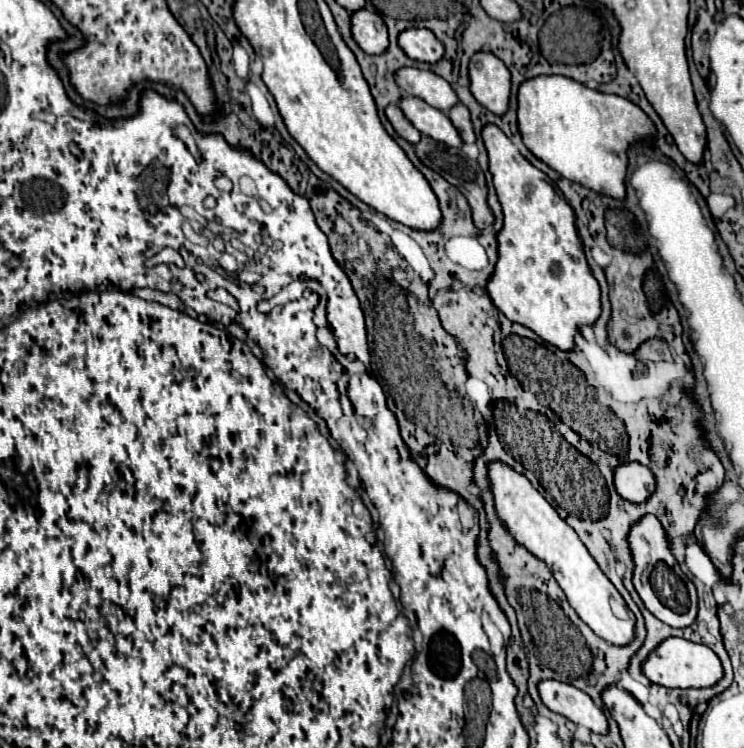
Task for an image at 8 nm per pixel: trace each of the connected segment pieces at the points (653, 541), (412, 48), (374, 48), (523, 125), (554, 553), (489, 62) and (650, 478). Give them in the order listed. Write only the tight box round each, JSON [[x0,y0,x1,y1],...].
[[629,514,699,628],[399,28,443,64],[351,10,389,54],[519,76,657,200],[489,462,635,646],[469,52,511,116],[615,462,655,502]]

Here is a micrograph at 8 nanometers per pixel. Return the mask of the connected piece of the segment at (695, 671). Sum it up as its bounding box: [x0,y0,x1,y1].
[643,638,723,688]

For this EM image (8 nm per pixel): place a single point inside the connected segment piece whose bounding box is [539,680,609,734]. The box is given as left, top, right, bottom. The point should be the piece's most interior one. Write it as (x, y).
(564, 699)

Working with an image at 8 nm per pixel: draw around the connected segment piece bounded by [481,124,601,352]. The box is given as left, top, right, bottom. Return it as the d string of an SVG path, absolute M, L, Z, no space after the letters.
M487 124L481 136L489 152L489 170L493 174L493 184L505 214L505 226L497 236L499 260L487 284L487 292L493 304L511 322L519 322L541 336L547 344L553 344L563 352L571 352L575 348L575 336L581 334L581 326L593 326L601 316L601 288L591 272L591 266L587 264L583 240L575 224L577 216L563 192L559 196L547 174L537 170L525 156L521 156L517 146L495 124Z

